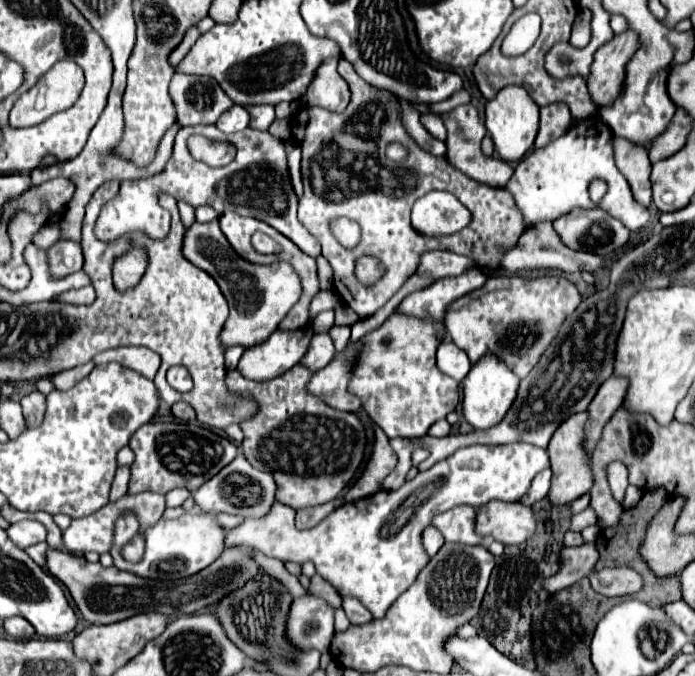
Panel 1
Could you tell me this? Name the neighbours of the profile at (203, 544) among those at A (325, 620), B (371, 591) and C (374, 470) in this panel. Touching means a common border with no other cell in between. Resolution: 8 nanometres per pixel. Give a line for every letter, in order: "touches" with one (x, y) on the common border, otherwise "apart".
A: apart
B: touches (224, 539)
C: apart

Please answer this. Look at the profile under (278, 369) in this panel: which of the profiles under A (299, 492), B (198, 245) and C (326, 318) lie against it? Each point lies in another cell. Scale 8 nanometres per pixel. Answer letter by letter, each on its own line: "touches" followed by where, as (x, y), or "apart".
A: touches (264, 380)
B: touches (263, 342)
C: touches (311, 327)

